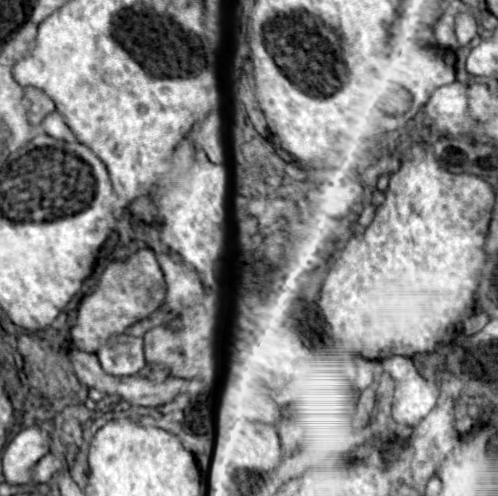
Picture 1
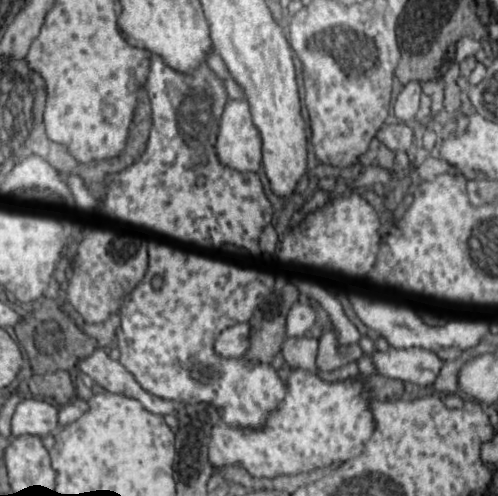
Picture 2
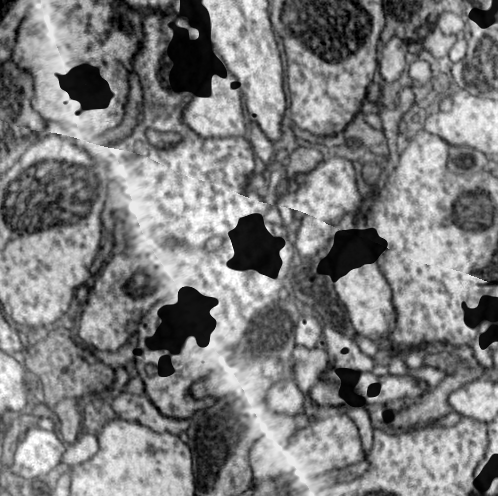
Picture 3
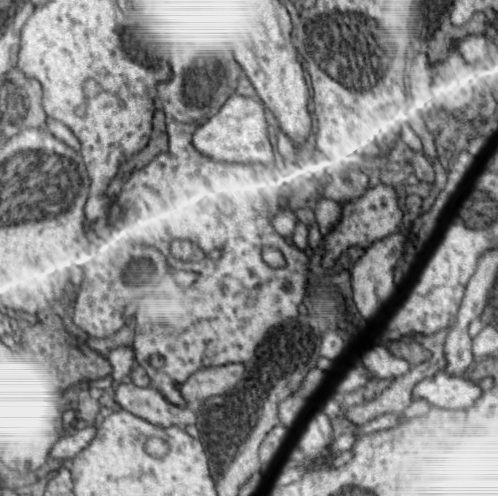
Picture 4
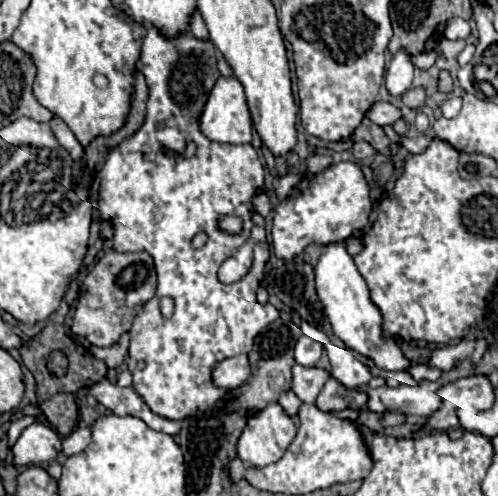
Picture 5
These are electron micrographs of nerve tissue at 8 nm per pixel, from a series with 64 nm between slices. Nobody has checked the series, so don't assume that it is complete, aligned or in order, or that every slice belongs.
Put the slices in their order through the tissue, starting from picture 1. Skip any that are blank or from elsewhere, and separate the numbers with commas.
1, 4, 3, 5, 2

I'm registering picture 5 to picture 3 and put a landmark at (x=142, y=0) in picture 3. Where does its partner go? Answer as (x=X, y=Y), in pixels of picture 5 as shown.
(x=150, y=6)

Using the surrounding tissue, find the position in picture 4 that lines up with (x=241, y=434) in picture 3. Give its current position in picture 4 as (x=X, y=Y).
(x=248, y=432)

